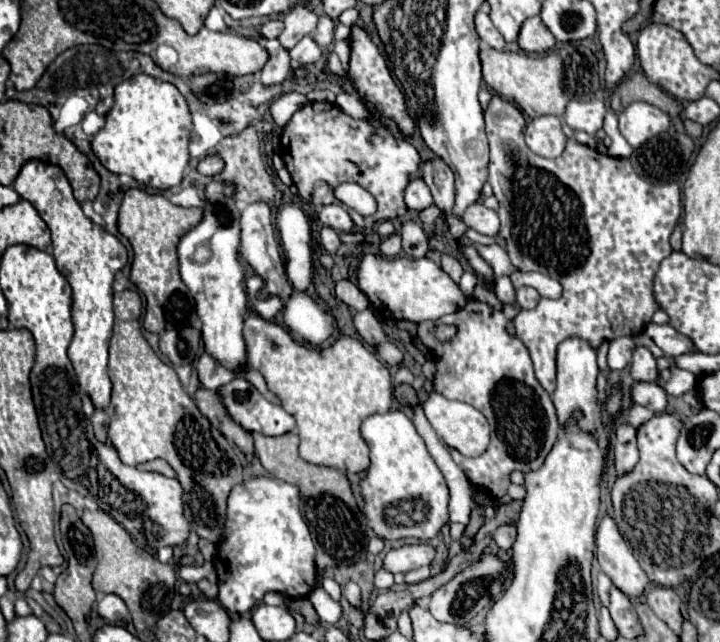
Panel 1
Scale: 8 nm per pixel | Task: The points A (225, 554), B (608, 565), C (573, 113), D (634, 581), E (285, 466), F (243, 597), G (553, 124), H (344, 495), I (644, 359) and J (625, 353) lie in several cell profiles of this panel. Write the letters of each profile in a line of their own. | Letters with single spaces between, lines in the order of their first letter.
A F
B D
C
E H
G
I
J

